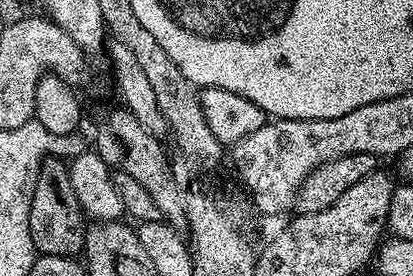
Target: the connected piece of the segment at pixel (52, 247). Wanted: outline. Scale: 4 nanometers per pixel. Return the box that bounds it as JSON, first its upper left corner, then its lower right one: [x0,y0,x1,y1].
[27,156,85,258]

